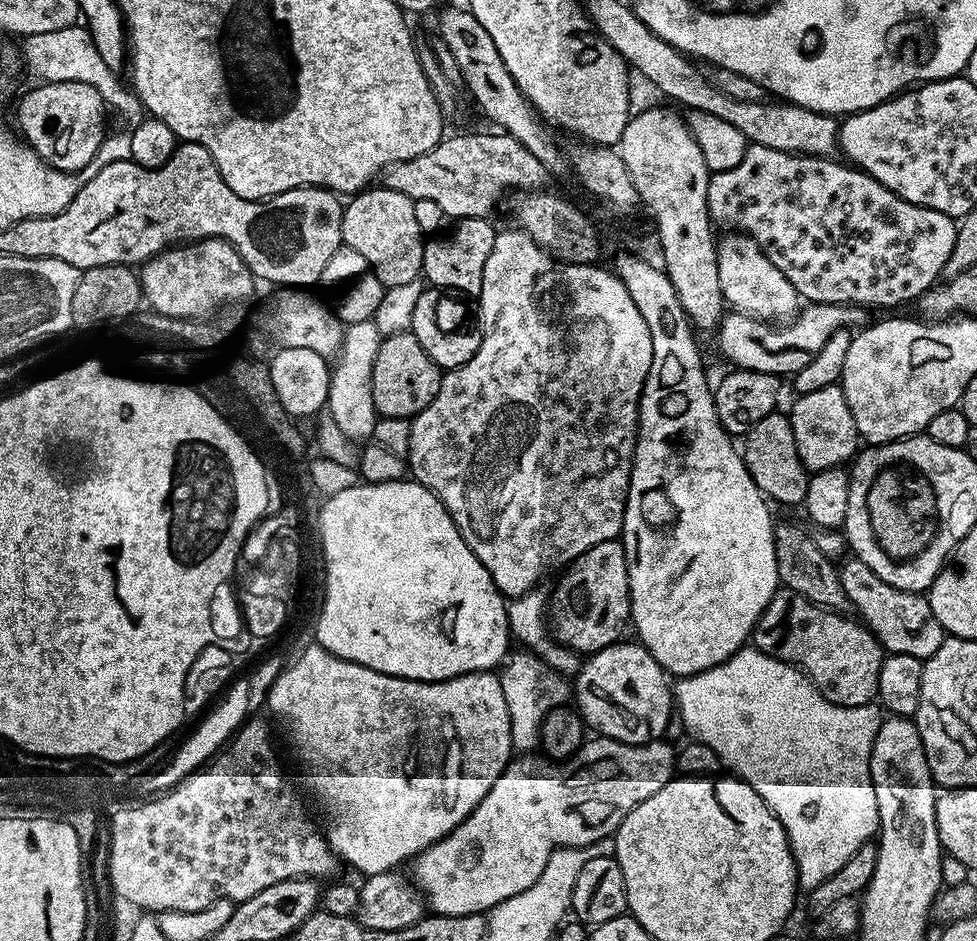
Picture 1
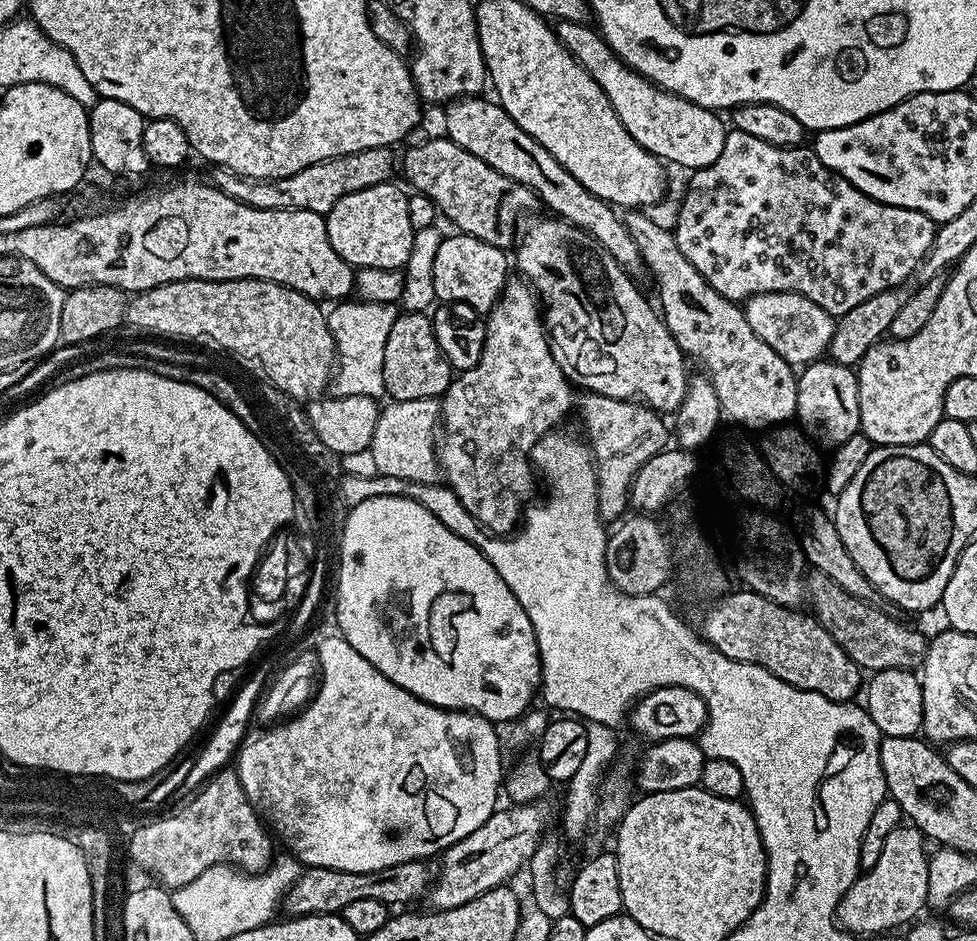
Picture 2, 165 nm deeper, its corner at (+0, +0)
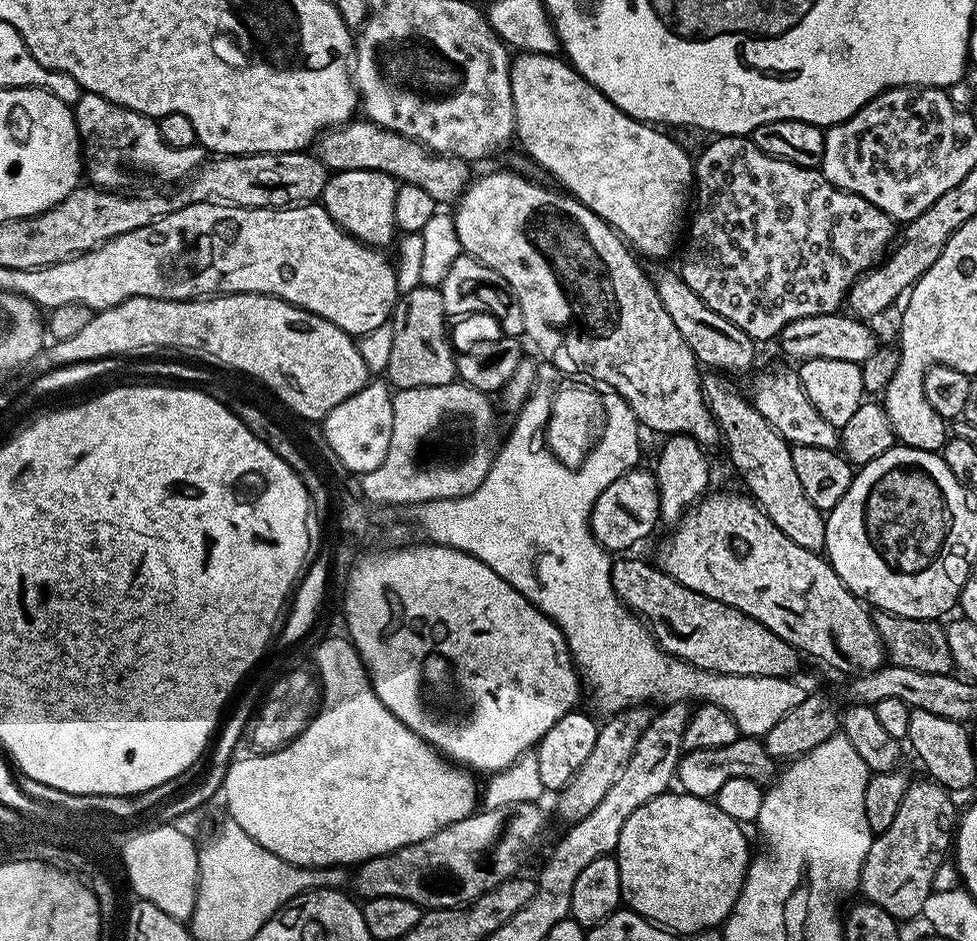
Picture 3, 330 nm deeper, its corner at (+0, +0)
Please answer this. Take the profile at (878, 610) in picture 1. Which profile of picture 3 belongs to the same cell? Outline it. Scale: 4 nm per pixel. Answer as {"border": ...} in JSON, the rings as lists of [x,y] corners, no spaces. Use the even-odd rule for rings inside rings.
{"border":[[[705,375],[702,380],[704,399],[708,402],[708,409],[716,417],[722,444],[728,447],[728,456],[732,459],[737,474],[744,479],[745,486],[749,488],[745,489],[770,518],[770,522],[774,522],[774,526],[778,526],[778,530],[782,530],[782,534],[786,534],[786,538],[790,538],[790,542],[798,542],[798,546],[811,552],[823,553],[826,542],[826,516],[825,513],[818,510],[818,506],[814,506],[814,502],[810,502],[810,498],[806,498],[806,490],[802,490],[802,481],[794,470],[792,445],[780,437],[778,430],[774,426],[770,426],[770,422],[766,422],[766,418],[762,418],[762,414],[758,414],[747,399],[743,400],[734,389],[728,388],[727,382],[723,380],[725,379],[723,375],[708,375]]]}

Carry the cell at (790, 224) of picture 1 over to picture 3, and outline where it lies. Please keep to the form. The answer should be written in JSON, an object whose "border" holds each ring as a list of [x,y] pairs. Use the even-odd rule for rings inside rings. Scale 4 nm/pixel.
{"border":[[[716,136],[713,144],[704,148],[704,153],[694,160],[694,204],[696,200],[696,213],[692,216],[692,225],[688,228],[688,245],[684,248],[684,261],[678,265],[680,277],[714,310],[714,314],[722,314],[738,330],[742,330],[750,339],[763,342],[763,340],[775,341],[783,328],[788,323],[798,319],[814,318],[816,315],[830,315],[839,313],[842,305],[848,299],[850,291],[864,273],[877,267],[883,261],[886,253],[893,247],[898,236],[898,228],[892,217],[888,216],[878,206],[866,202],[853,192],[843,192],[841,188],[835,188],[824,177],[820,168],[803,168],[789,160],[779,160],[770,154],[766,154],[746,136]]]}

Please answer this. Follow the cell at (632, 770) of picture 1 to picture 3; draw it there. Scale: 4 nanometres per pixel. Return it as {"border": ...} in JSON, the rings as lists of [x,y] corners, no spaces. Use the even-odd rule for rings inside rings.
{"border":[[[741,735],[730,746],[718,746],[710,750],[697,748],[685,751],[680,757],[680,764],[676,767],[676,780],[679,787],[692,796],[714,798],[722,785],[730,778],[750,778],[761,786],[768,786],[777,779],[778,764],[772,755],[764,749],[763,739],[754,736]]]}

